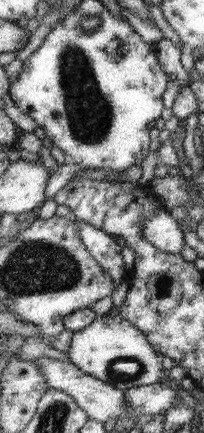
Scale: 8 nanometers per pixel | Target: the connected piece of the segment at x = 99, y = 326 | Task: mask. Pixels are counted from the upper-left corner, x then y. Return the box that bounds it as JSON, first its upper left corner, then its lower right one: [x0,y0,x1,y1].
[67,315,173,390]

